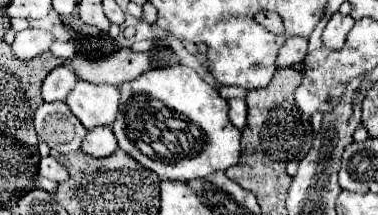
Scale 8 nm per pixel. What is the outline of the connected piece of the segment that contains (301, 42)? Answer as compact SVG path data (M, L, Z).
M289 37L289 41L285 41L285 45L279 49L277 65L291 67L291 65L301 63L307 55L307 41L309 39L305 39L305 37Z

